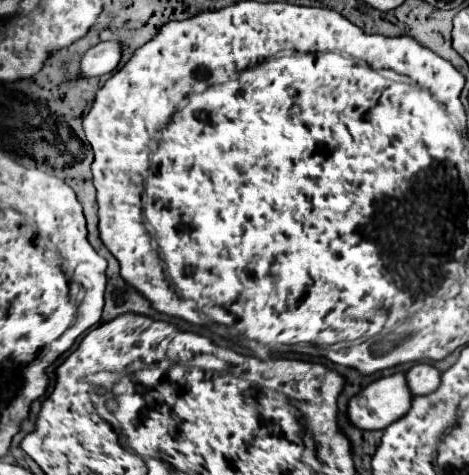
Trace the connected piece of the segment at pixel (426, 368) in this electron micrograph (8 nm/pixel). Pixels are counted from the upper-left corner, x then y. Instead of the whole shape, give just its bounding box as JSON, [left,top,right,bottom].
[407,364,441,394]

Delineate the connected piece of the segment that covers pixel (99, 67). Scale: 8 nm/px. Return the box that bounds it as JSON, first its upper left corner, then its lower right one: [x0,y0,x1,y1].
[81,40,123,76]

